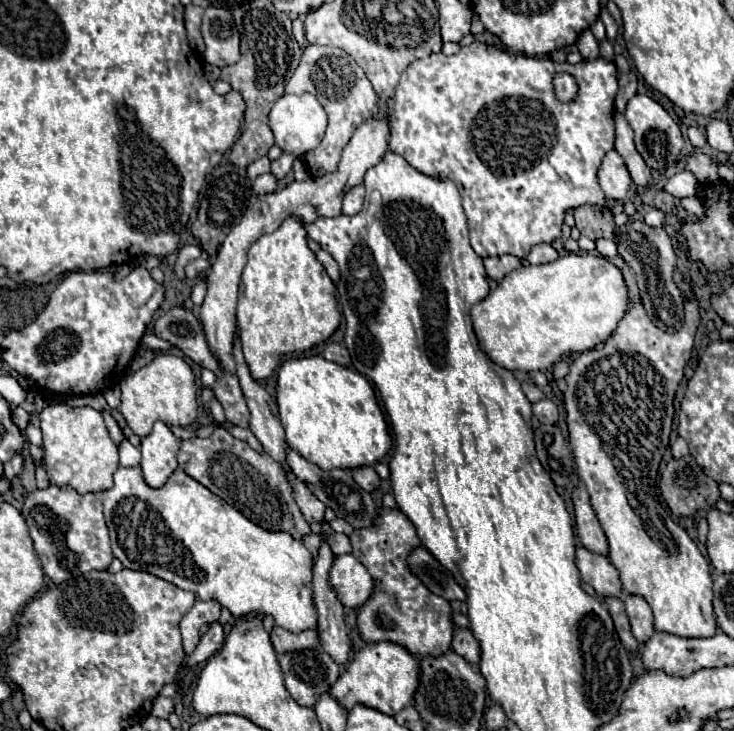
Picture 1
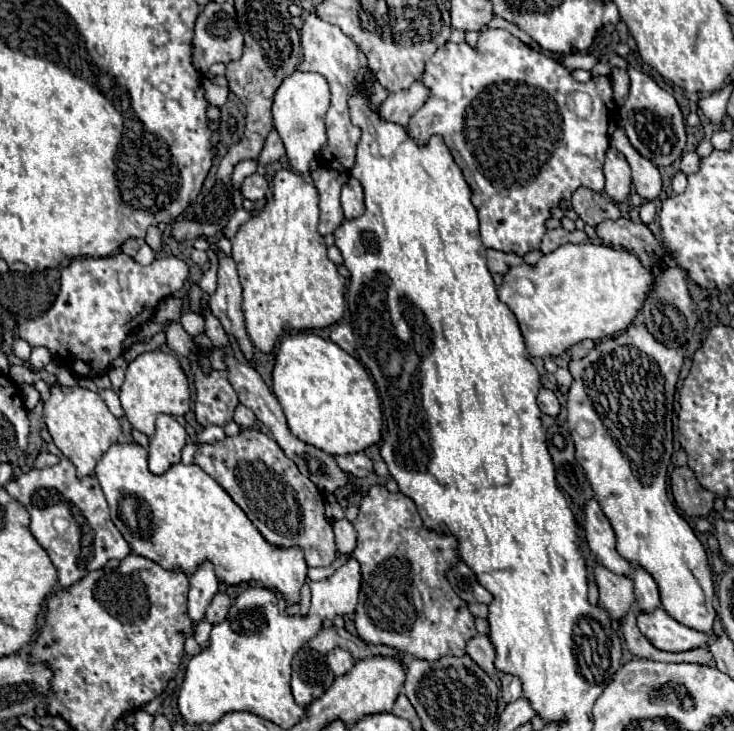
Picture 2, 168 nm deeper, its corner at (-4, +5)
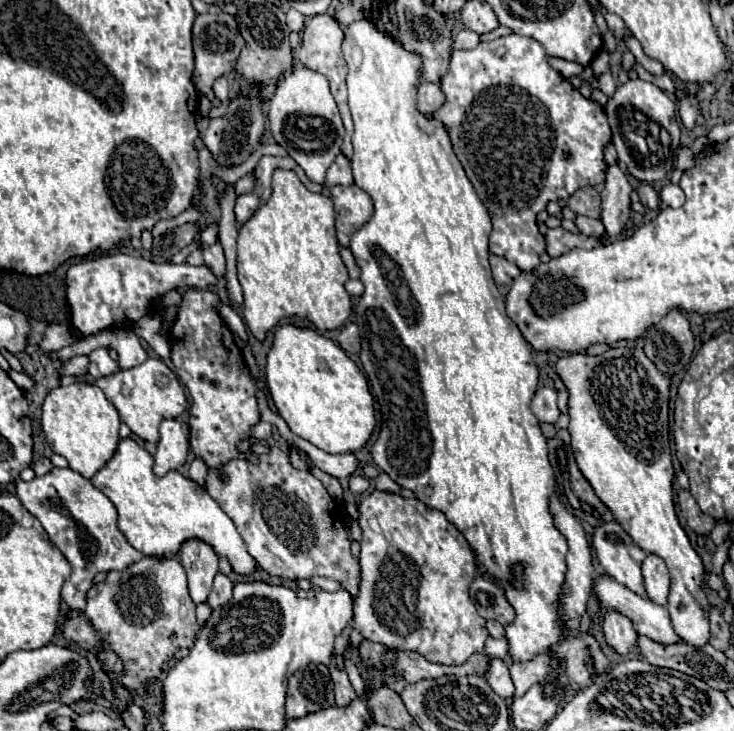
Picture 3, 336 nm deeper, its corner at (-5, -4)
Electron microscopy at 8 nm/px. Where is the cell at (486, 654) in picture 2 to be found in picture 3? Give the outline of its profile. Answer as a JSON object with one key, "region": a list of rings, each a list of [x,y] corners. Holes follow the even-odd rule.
{"region":[[[492,658],[490,668],[484,676],[490,684],[490,688],[500,696],[500,698],[512,698],[514,696],[514,684],[508,672],[508,666],[500,658]]]}

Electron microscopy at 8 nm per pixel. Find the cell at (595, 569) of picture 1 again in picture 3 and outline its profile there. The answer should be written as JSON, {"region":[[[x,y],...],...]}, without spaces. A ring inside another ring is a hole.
{"region":[[[610,612],[604,616],[602,632],[604,632],[606,644],[620,656],[632,654],[634,648],[638,646],[638,634],[632,622],[618,612]]]}

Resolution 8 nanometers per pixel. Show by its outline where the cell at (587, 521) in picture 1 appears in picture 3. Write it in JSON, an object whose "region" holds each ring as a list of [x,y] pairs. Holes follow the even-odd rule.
{"region":[[[610,522],[610,524],[598,526],[594,530],[592,540],[606,574],[610,574],[616,582],[628,586],[638,596],[646,598],[644,578],[640,570],[640,564],[646,558],[646,552],[632,542],[626,530],[618,522]]]}

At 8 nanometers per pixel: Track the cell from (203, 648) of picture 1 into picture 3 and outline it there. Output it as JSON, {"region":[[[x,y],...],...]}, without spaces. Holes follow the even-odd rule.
{"region":[[[216,572],[216,578],[214,578],[214,586],[212,586],[212,592],[208,596],[208,604],[212,608],[218,608],[222,604],[226,604],[226,600],[230,600],[232,596],[232,582],[226,574],[222,572]]]}

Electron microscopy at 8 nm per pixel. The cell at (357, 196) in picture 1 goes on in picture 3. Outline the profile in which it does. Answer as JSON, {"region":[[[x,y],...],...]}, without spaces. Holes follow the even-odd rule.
{"region":[[[356,184],[334,186],[330,190],[330,200],[334,202],[334,210],[336,210],[338,242],[344,248],[350,248],[352,234],[372,218],[372,212],[374,212],[372,200]]]}

